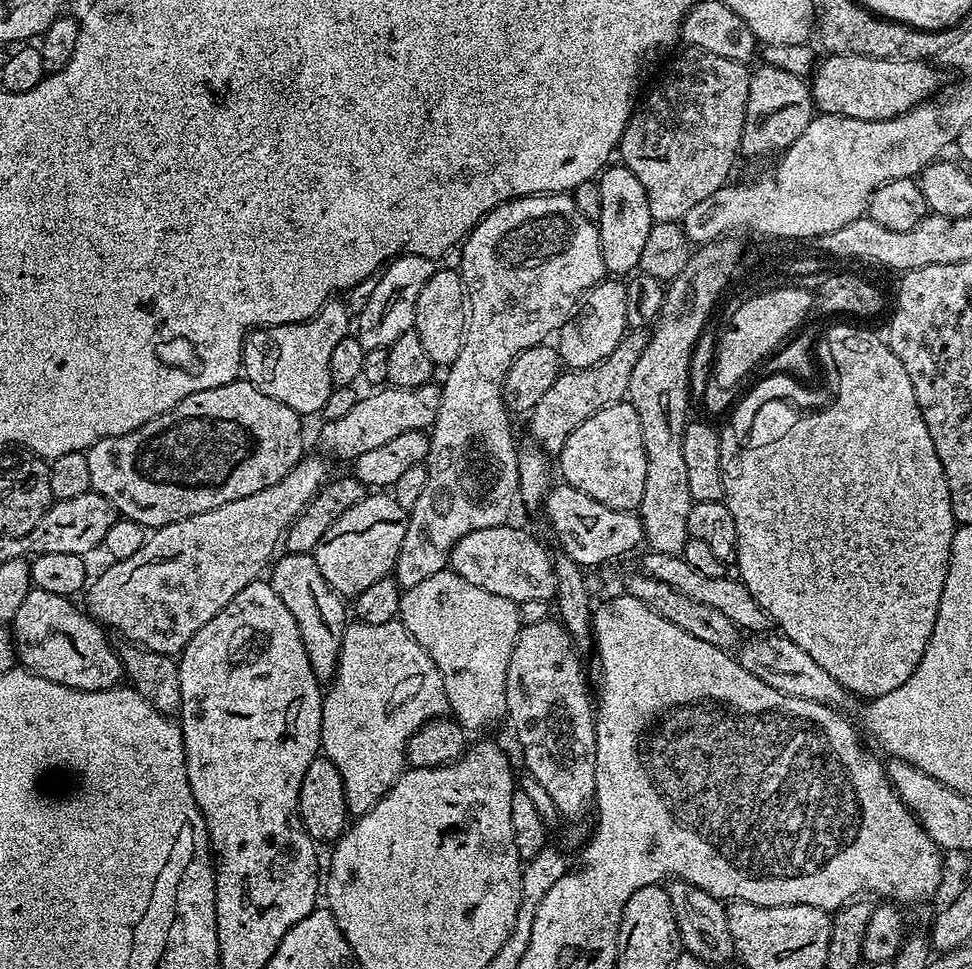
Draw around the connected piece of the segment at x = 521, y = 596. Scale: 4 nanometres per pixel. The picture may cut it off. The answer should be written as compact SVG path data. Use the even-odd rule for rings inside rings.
M503 524L476 530L460 539L449 552L449 567L474 586L496 594L498 597L510 598L519 604L522 601L551 601L556 594L556 569L553 557L528 532Z

